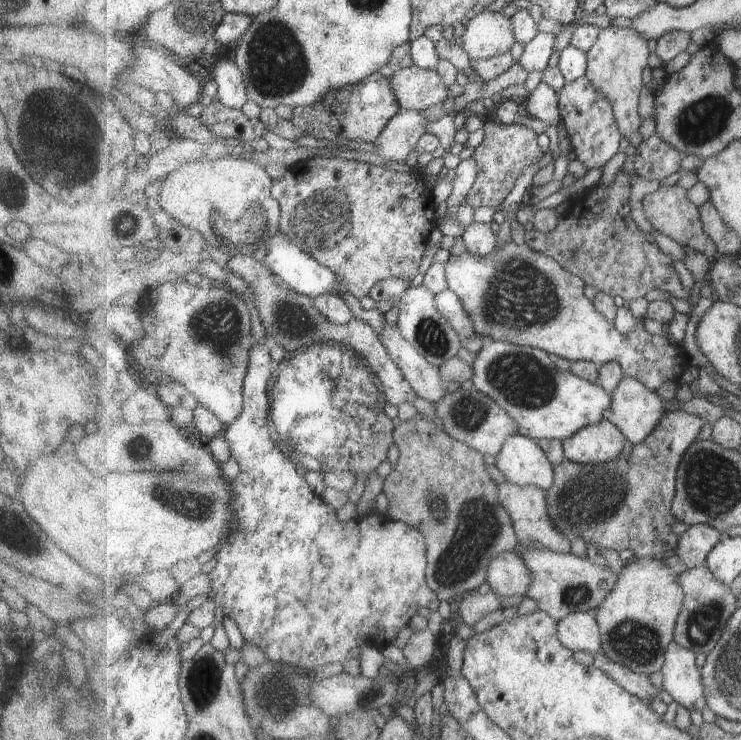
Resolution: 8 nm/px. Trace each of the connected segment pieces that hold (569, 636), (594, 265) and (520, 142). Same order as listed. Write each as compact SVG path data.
M576 611L559 624L561 643L571 651L584 651L597 655L603 652L603 634L595 612Z
M622 168L617 172L614 181L608 186L601 186L595 190L586 190L580 196L573 198L566 214L561 216L559 225L554 232L544 234L533 229L525 234L525 243L532 249L550 258L553 258L562 268L575 277L580 277L586 285L595 287L598 292L606 293L611 297L619 296L628 304L651 290L662 289L677 299L691 298L690 290L683 286L683 274L675 270L675 262L667 254L663 254L663 246L651 243L647 234L634 228L631 220L631 204L629 204L629 174Z
M487 121L483 130L485 130L485 138L473 155L473 159L477 162L477 178L464 199L465 204L473 209L496 207L503 204L505 198L507 199L507 196L513 192L521 174L529 166L539 164L545 156L543 148L537 142L537 138L539 138L537 132L533 132L527 126Z

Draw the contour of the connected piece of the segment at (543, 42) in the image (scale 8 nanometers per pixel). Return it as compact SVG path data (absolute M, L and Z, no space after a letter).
M540 33L534 40L525 44L524 52L518 62L527 73L542 71L547 68L549 58L553 56L556 48L556 36Z

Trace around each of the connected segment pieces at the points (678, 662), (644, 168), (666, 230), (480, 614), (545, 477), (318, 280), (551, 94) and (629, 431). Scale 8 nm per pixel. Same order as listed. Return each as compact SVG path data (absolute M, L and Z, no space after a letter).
M675 639L666 653L666 664L661 671L663 688L687 710L705 710L706 691L702 682L702 670L697 666L697 654L683 647Z
M655 133L642 141L631 160L637 174L651 182L661 181L675 172L681 173L681 160L684 155Z
M676 185L659 187L655 194L643 200L646 219L657 233L670 237L683 248L698 250L713 260L718 252L716 243L705 233L700 208L690 202L688 192L689 190Z
M490 590L487 594L471 592L466 594L460 601L458 615L464 623L473 627L485 616L501 609L501 596Z
M521 434L511 436L504 442L495 465L508 482L521 487L535 486L547 492L555 485L555 466L538 442Z
M281 230L267 246L263 263L287 288L298 294L309 296L313 300L323 294L342 294L341 284L339 284L340 278L337 274L331 268L322 266L314 257L301 250L298 245L293 244Z
M541 82L524 102L531 118L556 127L560 124L562 120L560 99L558 93L549 84Z
M625 377L612 394L614 404L606 411L604 418L619 427L633 446L644 442L666 416L665 400L643 382Z

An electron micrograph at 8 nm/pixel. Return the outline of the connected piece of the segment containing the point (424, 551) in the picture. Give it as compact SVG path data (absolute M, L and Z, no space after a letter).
M269 336L261 343L256 343L249 350L248 372L244 381L244 410L242 416L233 422L223 436L229 445L231 457L240 468L237 478L229 481L233 488L233 510L235 510L235 526L231 534L227 534L221 546L217 549L217 562L215 568L210 572L211 596L215 602L223 609L224 613L233 619L244 638L244 642L256 645L267 654L267 657L275 662L288 666L298 667L305 672L312 673L315 668L321 668L325 664L335 662L341 665L359 659L361 656L361 646L363 642L369 644L393 645L397 640L399 632L403 628L410 626L411 618L417 615L421 608L430 611L438 611L442 604L439 596L430 588L426 578L428 567L428 545L421 530L411 527L406 523L385 517L381 513L369 512L363 517L349 521L341 521L338 510L327 506L321 496L317 496L313 488L307 484L304 476L297 472L295 461L286 452L278 448L277 440L273 436L273 425L270 421L270 388L271 380L274 376L274 359L272 358L273 345L268 340Z

